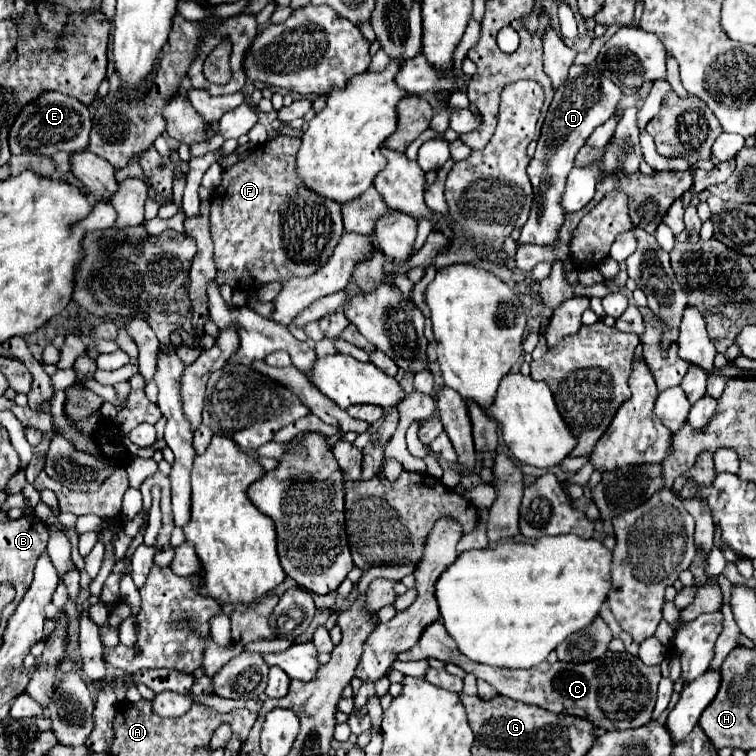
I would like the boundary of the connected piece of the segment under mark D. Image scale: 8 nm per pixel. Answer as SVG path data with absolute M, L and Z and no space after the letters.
M571 66L569 78L557 90L549 106L545 124L541 128L541 138L537 142L535 158L527 166L527 174L531 178L535 196L533 196L533 206L529 214L531 218L523 226L517 246L553 244L557 240L557 232L565 220L563 208L559 204L561 192L565 190L565 180L573 168L575 154L587 142L591 132L611 118L619 98L621 98L621 88L605 76L595 76L593 66Z

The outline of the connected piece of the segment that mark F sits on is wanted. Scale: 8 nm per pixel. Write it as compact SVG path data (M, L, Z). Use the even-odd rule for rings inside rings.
M279 136L279 138L271 140L271 142L265 142L265 144L257 146L255 152L253 152L247 160L235 164L235 166L231 166L231 168L227 168L227 170L223 172L221 184L215 188L215 192L213 192L213 202L211 202L211 238L213 238L213 244L215 244L215 254L213 254L215 266L217 266L217 276L215 276L215 280L217 280L219 286L229 284L233 290L237 290L237 288L247 288L247 286L251 286L251 284L263 286L265 282L281 282L281 284L285 284L285 282L287 282L289 278L293 278L293 276L307 278L307 276L311 276L321 264L325 264L325 260L331 256L333 248L337 246L337 242L339 242L339 238L341 238L341 234L343 234L341 204L337 204L335 200L325 200L325 196L317 196L315 192L309 192L309 188L303 188L301 180L297 180L295 156L297 156L297 152L299 152L299 146L301 146L301 140L299 140L299 138Z

